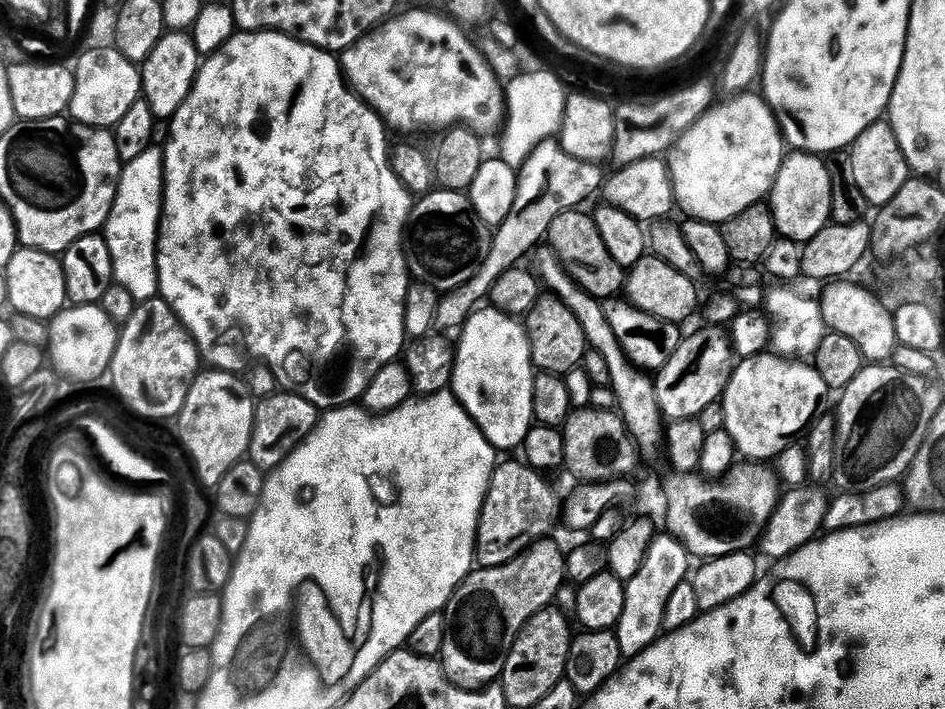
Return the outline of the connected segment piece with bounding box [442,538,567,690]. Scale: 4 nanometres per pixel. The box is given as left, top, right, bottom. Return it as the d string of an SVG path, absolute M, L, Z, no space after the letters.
M552 538L537 540L528 551L517 556L509 564L500 568L480 568L464 579L460 589L452 595L446 609L448 629L444 635L444 651L442 653L442 667L450 683L465 690L483 690L495 685L504 675L506 658L520 636L520 631L526 626L534 614L549 607L552 600L560 592L560 587L566 584L567 562L565 549L560 549Z

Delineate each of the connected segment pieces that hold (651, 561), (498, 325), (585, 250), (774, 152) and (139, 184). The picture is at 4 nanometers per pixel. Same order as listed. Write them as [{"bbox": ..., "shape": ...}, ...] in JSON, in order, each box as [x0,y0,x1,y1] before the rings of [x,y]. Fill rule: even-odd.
[{"bbox":[616,534,692,659],"shape":[[[660,534],[652,541],[639,573],[625,585],[626,604],[616,627],[620,652],[625,659],[644,652],[660,638],[664,630],[666,603],[678,585],[685,583],[689,577],[690,563],[692,560],[684,545],[671,535]]]},{"bbox":[450,307,538,449],"shape":[[[484,307],[468,317],[459,333],[450,391],[459,398],[493,448],[519,449],[536,418],[534,382],[538,372],[532,363],[525,325],[494,307]]]},{"bbox":[546,210,626,302],"shape":[[[573,210],[558,214],[550,226],[546,240],[549,245],[552,243],[552,248],[556,251],[555,259],[586,294],[603,302],[619,297],[625,291],[626,270],[611,256],[595,219],[589,213],[587,216],[584,210]]]},{"bbox":[667,94,786,226],"shape":[[[736,94],[725,104],[717,103],[698,122],[682,134],[667,157],[668,172],[672,178],[675,203],[694,220],[723,226],[727,220],[742,214],[750,206],[761,203],[771,193],[778,178],[778,170],[786,155],[786,141],[776,114],[763,95]]]},{"bbox":[103,146,164,302],"shape":[[[160,146],[147,148],[138,158],[127,161],[120,173],[120,185],[116,187],[116,201],[110,218],[103,226],[104,241],[110,246],[112,274],[115,283],[130,290],[137,302],[152,302],[160,291],[158,262],[156,261],[156,243],[160,237],[160,218],[164,214],[164,149]]]}]

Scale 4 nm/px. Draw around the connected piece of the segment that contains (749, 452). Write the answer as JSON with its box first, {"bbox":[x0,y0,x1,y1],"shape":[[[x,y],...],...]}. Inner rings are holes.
{"bbox":[722,354,830,462],"shape":[[[775,354],[749,356],[741,359],[739,363],[733,367],[732,376],[728,380],[728,385],[724,387],[724,394],[722,397],[722,407],[724,410],[723,431],[726,433],[728,440],[735,445],[735,451],[739,453],[741,457],[747,458],[752,462],[772,462],[775,461],[777,457],[780,457],[788,447],[794,444],[794,442],[799,441],[801,437],[811,429],[812,425],[815,424],[821,416],[825,415],[827,408],[824,407],[828,404],[828,396],[830,396],[830,389],[826,382],[823,381],[822,374],[820,374],[818,369],[816,369],[816,367],[811,363],[805,362],[800,358],[789,358],[787,356],[778,356]]]}

